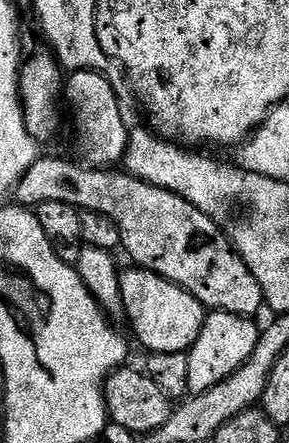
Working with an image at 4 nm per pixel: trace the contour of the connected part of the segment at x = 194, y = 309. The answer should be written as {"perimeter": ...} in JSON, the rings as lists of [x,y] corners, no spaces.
{"perimeter":[[[130,266],[120,278],[120,294],[126,311],[125,319],[134,327],[134,336],[147,349],[147,353],[186,352],[200,338],[208,312],[195,296],[188,294],[179,284],[157,276],[147,268]]]}

